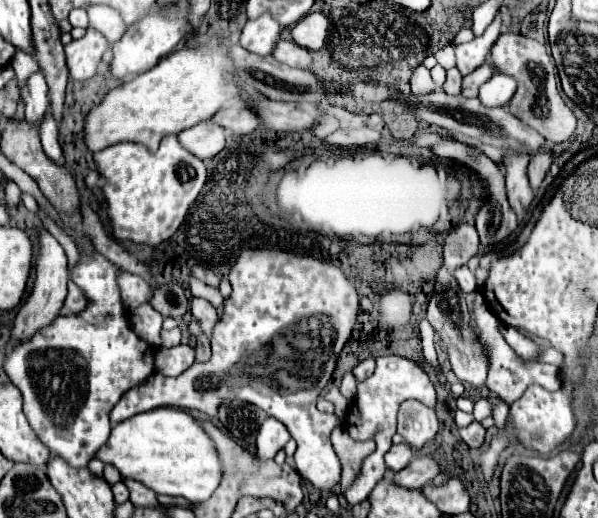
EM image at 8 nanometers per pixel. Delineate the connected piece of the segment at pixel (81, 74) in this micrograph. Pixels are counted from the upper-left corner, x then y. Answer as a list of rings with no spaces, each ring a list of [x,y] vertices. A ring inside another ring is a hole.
[[[88,29],[88,33],[82,39],[76,39],[64,47],[66,53],[66,65],[70,79],[74,81],[86,81],[92,75],[96,75],[98,63],[108,47],[108,41],[100,37],[98,31]]]

